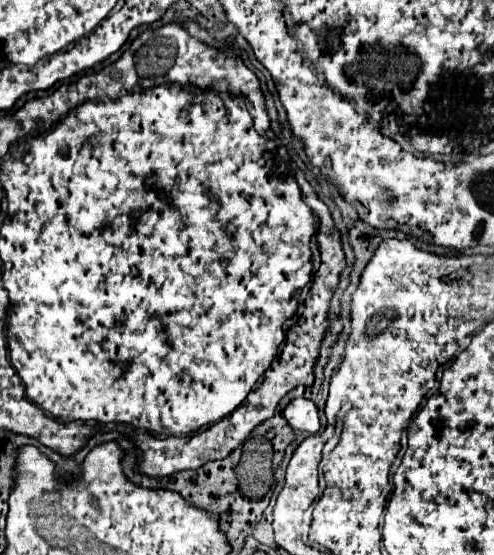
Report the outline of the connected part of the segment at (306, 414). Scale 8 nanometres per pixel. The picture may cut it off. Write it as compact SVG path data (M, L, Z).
M306 398L292 400L286 406L284 416L286 416L292 430L304 430L304 432L310 432L310 434L316 434L320 430L318 408L312 400L306 400Z

